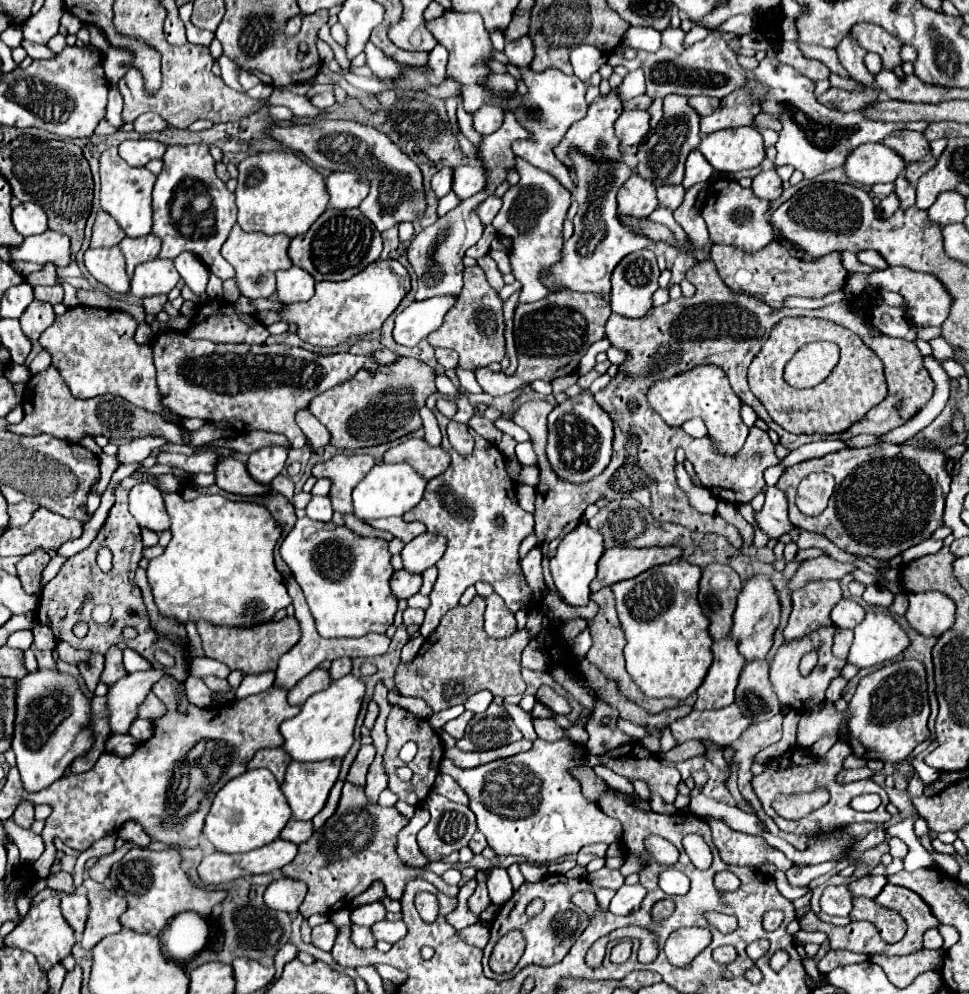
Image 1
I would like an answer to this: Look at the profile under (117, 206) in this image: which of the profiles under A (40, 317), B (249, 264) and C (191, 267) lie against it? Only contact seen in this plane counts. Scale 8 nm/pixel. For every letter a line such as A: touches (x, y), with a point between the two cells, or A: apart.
A: apart
B: apart
C: apart

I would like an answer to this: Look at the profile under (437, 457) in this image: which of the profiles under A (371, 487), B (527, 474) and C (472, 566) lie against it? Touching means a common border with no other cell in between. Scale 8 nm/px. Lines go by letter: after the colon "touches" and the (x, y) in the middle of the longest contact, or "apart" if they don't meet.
A: touches (409, 465)
B: apart
C: touches (448, 465)

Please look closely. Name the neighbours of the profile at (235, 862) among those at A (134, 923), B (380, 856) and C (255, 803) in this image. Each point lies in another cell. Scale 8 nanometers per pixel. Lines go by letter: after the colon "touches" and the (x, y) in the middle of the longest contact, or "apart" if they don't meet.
A: touches (209, 886)
B: touches (291, 860)
C: touches (245, 852)

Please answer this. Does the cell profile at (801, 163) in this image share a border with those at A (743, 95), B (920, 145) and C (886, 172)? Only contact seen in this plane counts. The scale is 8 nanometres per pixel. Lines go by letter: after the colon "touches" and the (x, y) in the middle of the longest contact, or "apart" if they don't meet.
A: touches (762, 83)
B: touches (900, 129)
C: touches (857, 147)

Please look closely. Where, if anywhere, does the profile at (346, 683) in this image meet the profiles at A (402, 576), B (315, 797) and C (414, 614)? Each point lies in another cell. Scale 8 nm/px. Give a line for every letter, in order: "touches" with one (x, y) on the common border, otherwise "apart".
A: apart
B: touches (316, 761)
C: apart

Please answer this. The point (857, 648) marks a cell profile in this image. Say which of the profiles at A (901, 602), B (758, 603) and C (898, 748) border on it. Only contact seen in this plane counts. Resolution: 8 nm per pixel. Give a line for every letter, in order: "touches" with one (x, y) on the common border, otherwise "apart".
A: touches (890, 613)
B: apart
C: touches (881, 665)

